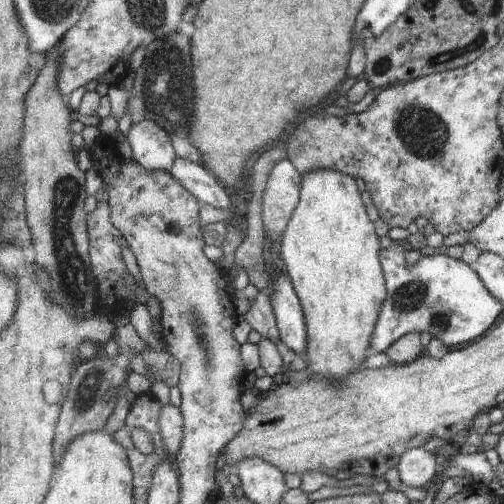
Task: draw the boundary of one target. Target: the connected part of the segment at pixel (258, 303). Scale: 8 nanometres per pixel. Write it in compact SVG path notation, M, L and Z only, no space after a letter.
M260 291L257 297L250 301L252 305L246 314L242 315L242 318L250 323L251 328L256 330L262 339L268 339L275 345L278 344L281 338L269 301L268 291Z

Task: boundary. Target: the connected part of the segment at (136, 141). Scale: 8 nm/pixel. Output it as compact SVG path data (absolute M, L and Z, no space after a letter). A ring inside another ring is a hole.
M149 120L132 123L126 138L140 166L146 170L169 172L177 156L169 134L158 123Z

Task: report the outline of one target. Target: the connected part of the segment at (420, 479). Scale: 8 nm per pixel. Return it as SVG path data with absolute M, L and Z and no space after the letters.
M414 447L402 453L397 469L401 482L415 489L427 488L436 475L439 457L426 451L424 447Z

